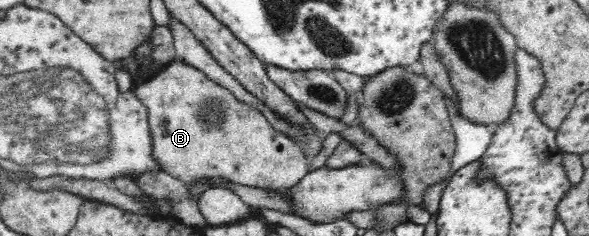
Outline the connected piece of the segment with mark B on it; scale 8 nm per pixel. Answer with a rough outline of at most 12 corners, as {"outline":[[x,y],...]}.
{"outline":[[175,61],[134,93],[184,184],[290,189],[298,142]]}

